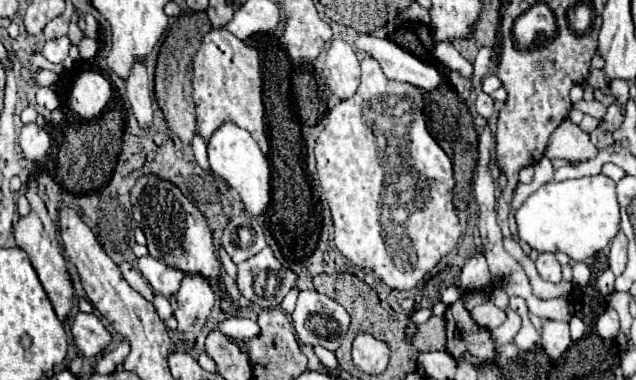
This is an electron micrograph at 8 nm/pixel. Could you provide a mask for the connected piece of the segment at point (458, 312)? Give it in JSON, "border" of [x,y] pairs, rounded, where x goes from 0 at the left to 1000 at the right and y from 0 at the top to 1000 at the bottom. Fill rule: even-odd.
{"border":[[[725,792],[706,803],[700,824],[703,845],[703,924],[712,939],[725,939],[737,924],[750,955],[775,950],[775,892],[763,861],[753,861],[741,829],[725,808]]]}

